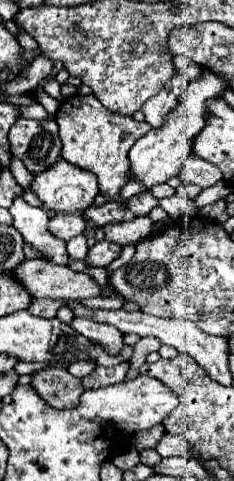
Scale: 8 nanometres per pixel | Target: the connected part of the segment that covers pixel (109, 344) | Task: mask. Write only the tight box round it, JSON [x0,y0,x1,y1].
[70,317,124,355]

